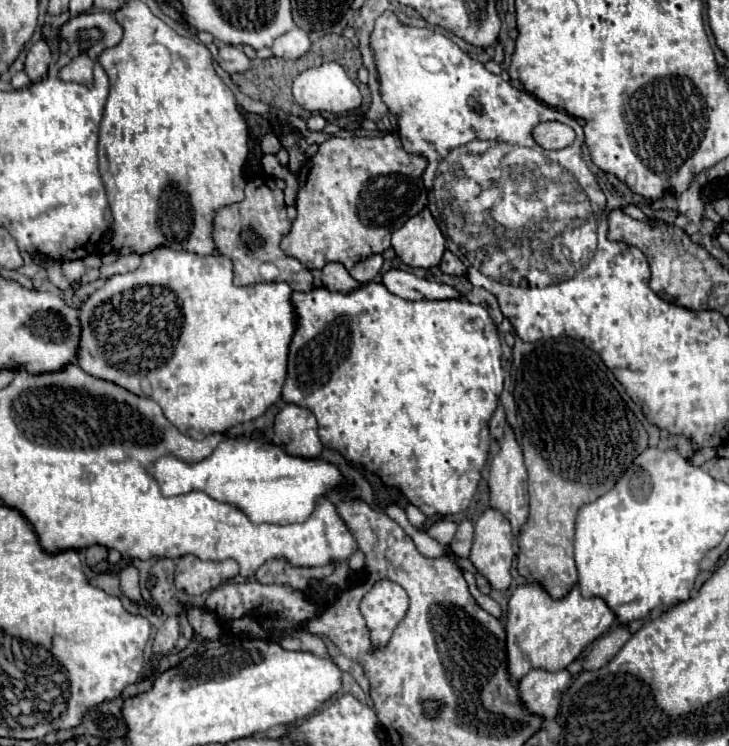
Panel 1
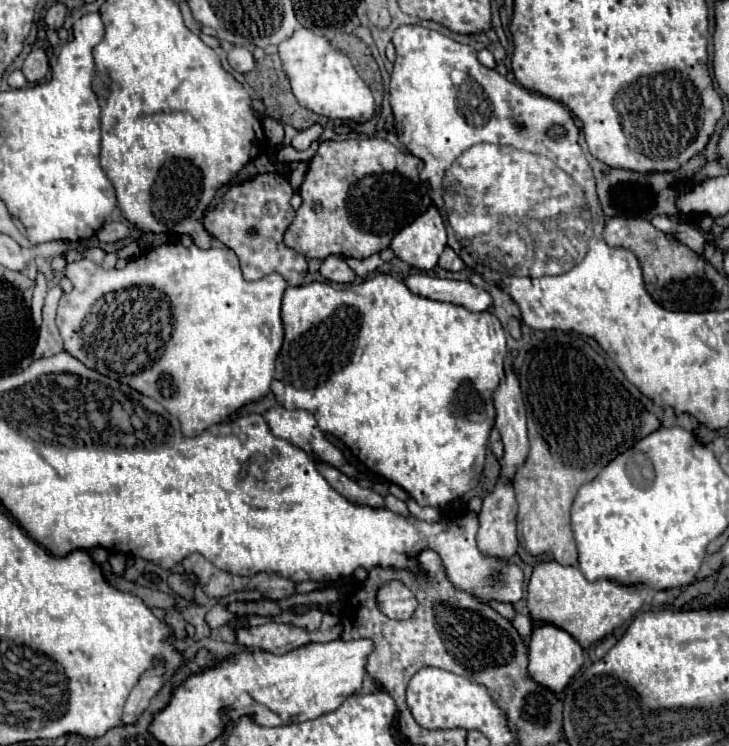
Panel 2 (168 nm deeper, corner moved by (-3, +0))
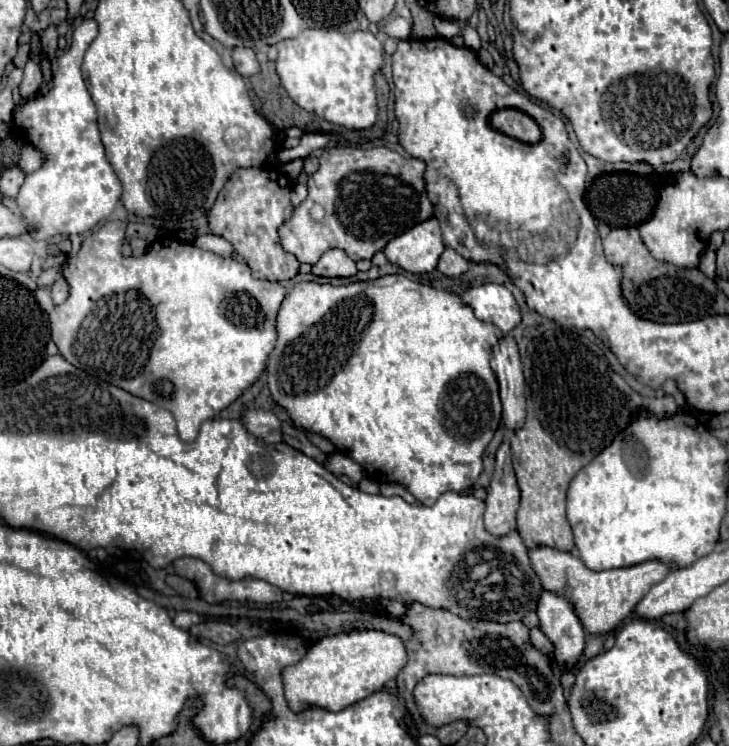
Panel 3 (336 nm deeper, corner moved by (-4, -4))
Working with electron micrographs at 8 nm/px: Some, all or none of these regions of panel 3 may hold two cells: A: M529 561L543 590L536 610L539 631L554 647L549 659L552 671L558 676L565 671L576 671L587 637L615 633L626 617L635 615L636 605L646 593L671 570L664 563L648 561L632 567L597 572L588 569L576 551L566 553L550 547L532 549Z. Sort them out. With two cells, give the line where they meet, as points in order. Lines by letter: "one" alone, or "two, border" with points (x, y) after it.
A: two, border (543, 591), (548, 590), (566, 598), (571, 603), (581, 627), (588, 635)

